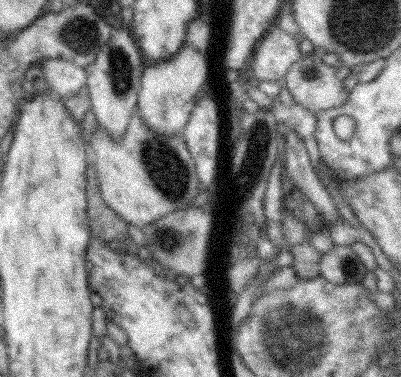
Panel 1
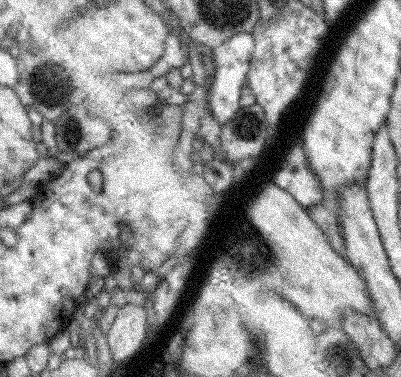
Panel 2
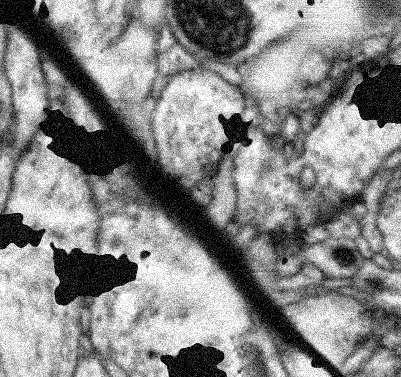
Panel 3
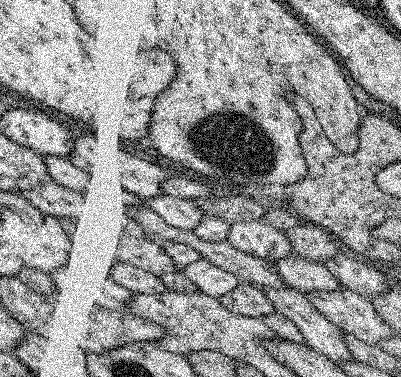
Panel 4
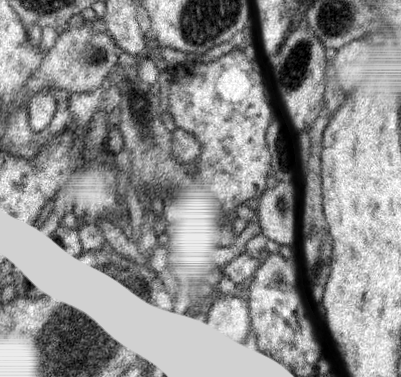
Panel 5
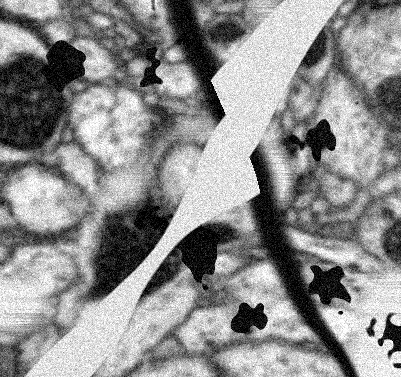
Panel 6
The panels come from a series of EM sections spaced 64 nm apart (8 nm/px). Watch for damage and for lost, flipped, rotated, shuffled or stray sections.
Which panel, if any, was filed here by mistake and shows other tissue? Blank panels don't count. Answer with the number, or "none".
4

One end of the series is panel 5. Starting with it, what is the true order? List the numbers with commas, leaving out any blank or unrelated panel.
5, 1, 3, 2, 6

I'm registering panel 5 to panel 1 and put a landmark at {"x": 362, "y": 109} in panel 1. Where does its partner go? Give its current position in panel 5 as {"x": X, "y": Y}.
{"x": 28, "y": 83}

